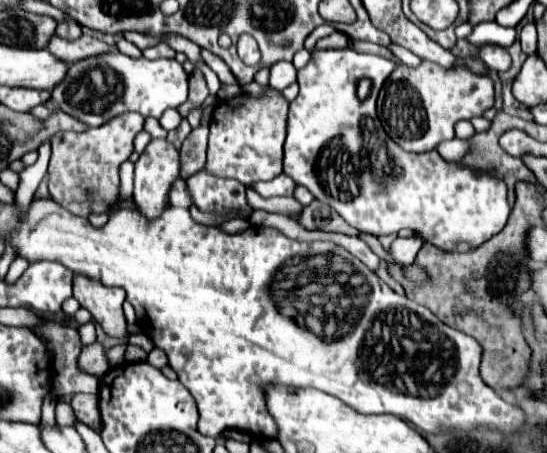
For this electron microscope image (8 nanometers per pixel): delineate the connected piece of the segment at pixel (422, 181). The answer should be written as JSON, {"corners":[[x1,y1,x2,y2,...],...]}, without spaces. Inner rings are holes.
{"corners":[[351,48,313,52,309,64,299,70,297,82,301,90,299,90,299,96,291,101,291,106,289,106,283,172,289,178,293,178,295,184,305,186,317,200,335,208,345,218,345,222,357,228,359,232,383,236,383,234,397,234,401,228,413,228,427,242,439,246,441,250,453,252,459,244,469,244,471,248,477,248,489,238,493,238,495,234,499,234,509,220,511,208,507,204,507,188,501,180,495,180,489,174,475,176,467,168,459,168,443,160,437,150,415,154,415,152,405,152,393,142,387,142,387,150,389,150,391,162,401,166,401,174,391,184,383,186,373,180,367,168,367,162,363,158,361,122,363,126,375,124,375,130,379,130,379,136,383,136,379,128,375,100,381,90,381,84,387,80,387,76,393,72,395,66,397,64,389,58,375,56,375,54,359,54],[361,78,369,78,373,82,371,94,365,100,357,98,357,82]]}

